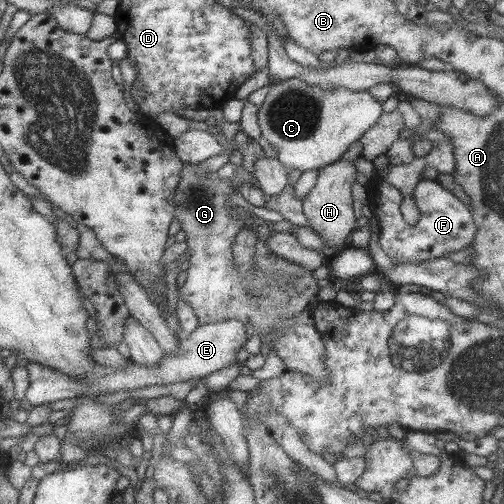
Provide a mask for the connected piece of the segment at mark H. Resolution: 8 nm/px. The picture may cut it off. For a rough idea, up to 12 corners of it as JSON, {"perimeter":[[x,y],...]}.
{"perimeter":[[353,161],[321,167],[302,198],[309,228],[337,254],[355,228]]}

